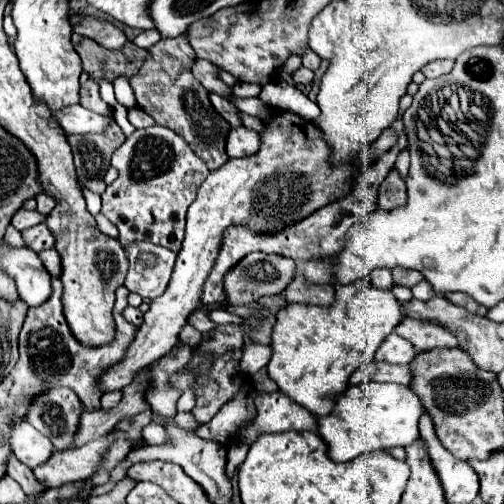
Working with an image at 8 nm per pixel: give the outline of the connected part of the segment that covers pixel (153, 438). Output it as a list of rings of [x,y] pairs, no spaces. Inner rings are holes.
[[[148,424],[148,426],[142,430],[142,436],[144,436],[146,444],[160,445],[166,442],[166,428],[164,428],[164,426],[158,426],[158,424]]]

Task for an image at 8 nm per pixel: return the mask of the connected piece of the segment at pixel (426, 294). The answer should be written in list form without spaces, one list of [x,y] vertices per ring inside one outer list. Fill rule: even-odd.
[[[422,280],[420,284],[416,284],[416,286],[412,288],[412,294],[414,294],[414,298],[418,298],[418,300],[428,300],[428,298],[432,298],[436,292],[428,286],[426,280]]]

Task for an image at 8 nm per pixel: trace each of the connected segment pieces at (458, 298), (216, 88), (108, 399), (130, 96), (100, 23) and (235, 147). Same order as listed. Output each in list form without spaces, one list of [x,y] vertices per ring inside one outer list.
[[[452,292],[452,294],[444,294],[452,304],[456,304],[456,306],[462,306],[462,308],[466,308],[468,312],[474,312],[474,314],[480,314],[480,316],[486,316],[486,308],[484,306],[480,306],[480,304],[476,304],[468,294],[462,294],[462,292]]]
[[[196,58],[196,62],[192,64],[192,74],[208,92],[216,92],[220,96],[232,94],[230,88],[218,78],[216,66],[212,66],[212,62],[204,62],[202,58]]]
[[[116,390],[116,392],[106,392],[106,394],[100,398],[100,408],[110,410],[110,408],[114,408],[114,406],[120,402],[120,398],[122,398],[122,392],[120,392],[120,390]]]
[[[116,76],[116,80],[114,80],[114,92],[116,92],[116,100],[122,106],[128,106],[128,104],[136,102],[132,86],[130,86],[130,80],[124,78],[124,76]]]
[[[90,16],[86,18],[80,26],[74,28],[74,32],[86,36],[86,38],[92,38],[94,42],[98,42],[100,46],[108,48],[108,50],[122,50],[124,44],[128,42],[126,34],[116,28],[114,24],[102,20],[102,18],[96,18],[96,16]]]
[[[244,126],[230,128],[226,138],[226,152],[230,158],[244,158],[260,148],[260,136]]]

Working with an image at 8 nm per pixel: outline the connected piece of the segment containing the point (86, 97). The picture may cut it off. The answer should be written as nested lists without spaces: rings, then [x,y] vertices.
[[[90,78],[86,84],[82,84],[80,104],[98,114],[114,114],[114,108],[100,98],[100,84],[94,78]]]

